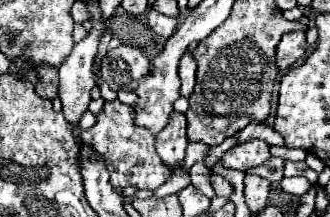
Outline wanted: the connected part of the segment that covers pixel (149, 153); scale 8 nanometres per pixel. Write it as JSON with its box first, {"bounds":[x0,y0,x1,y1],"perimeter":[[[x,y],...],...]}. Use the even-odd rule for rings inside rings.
{"bounds":[80,100,172,190],"perimeter":[[[120,100],[106,102],[104,108],[100,110],[100,116],[96,114],[96,124],[90,130],[80,132],[80,140],[82,144],[92,148],[94,152],[92,156],[100,156],[104,160],[110,172],[112,186],[118,186],[118,188],[136,186],[136,188],[156,190],[172,176],[172,170],[164,166],[160,156],[156,156],[152,132],[144,128],[136,128],[132,124],[132,106],[122,104]]]}

